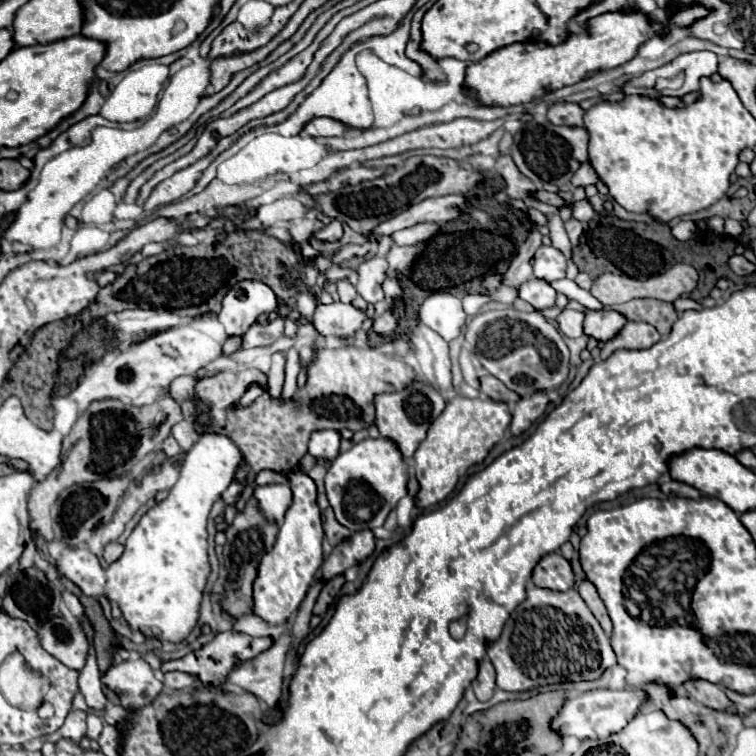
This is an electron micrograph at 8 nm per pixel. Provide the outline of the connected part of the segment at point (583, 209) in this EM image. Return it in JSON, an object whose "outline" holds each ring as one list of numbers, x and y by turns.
{"outline":[[587,201,575,203,575,207,573,207,573,217,575,217,575,219,588,223,593,219,593,215,595,215,595,211,593,211,593,207,591,207]]}

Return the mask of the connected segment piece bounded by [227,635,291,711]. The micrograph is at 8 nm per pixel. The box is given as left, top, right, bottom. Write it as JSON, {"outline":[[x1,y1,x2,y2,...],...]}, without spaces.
{"outline":[[283,635,277,649,267,649,259,657,245,661,227,677,227,683,245,687,249,693,265,701,269,709,277,711,277,705,281,699,283,663,289,647,291,647,291,637]]}

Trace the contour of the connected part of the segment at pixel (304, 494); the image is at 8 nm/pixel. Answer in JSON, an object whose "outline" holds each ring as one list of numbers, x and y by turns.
{"outline":[[301,471,289,473,289,483,293,491,293,505,285,513,277,541,273,549,261,559,261,565,257,567,257,577,253,581,253,613,269,625,285,623,289,613,297,611,323,561,323,527,319,519,321,511,317,507,315,483]]}

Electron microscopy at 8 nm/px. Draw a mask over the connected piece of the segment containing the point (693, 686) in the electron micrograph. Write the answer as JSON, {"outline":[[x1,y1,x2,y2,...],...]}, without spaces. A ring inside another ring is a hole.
{"outline":[[691,681,685,693,711,709,735,709,735,705,727,699,725,691,719,685,713,685,711,681]]}

